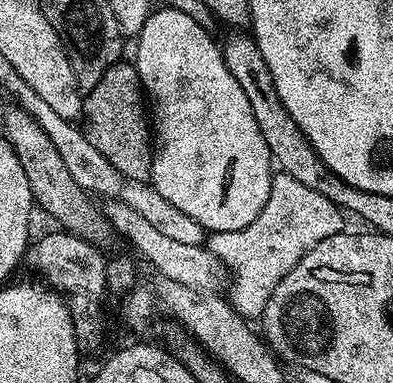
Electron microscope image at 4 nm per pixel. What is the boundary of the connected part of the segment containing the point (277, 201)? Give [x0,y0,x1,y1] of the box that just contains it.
[207,173,346,320]

